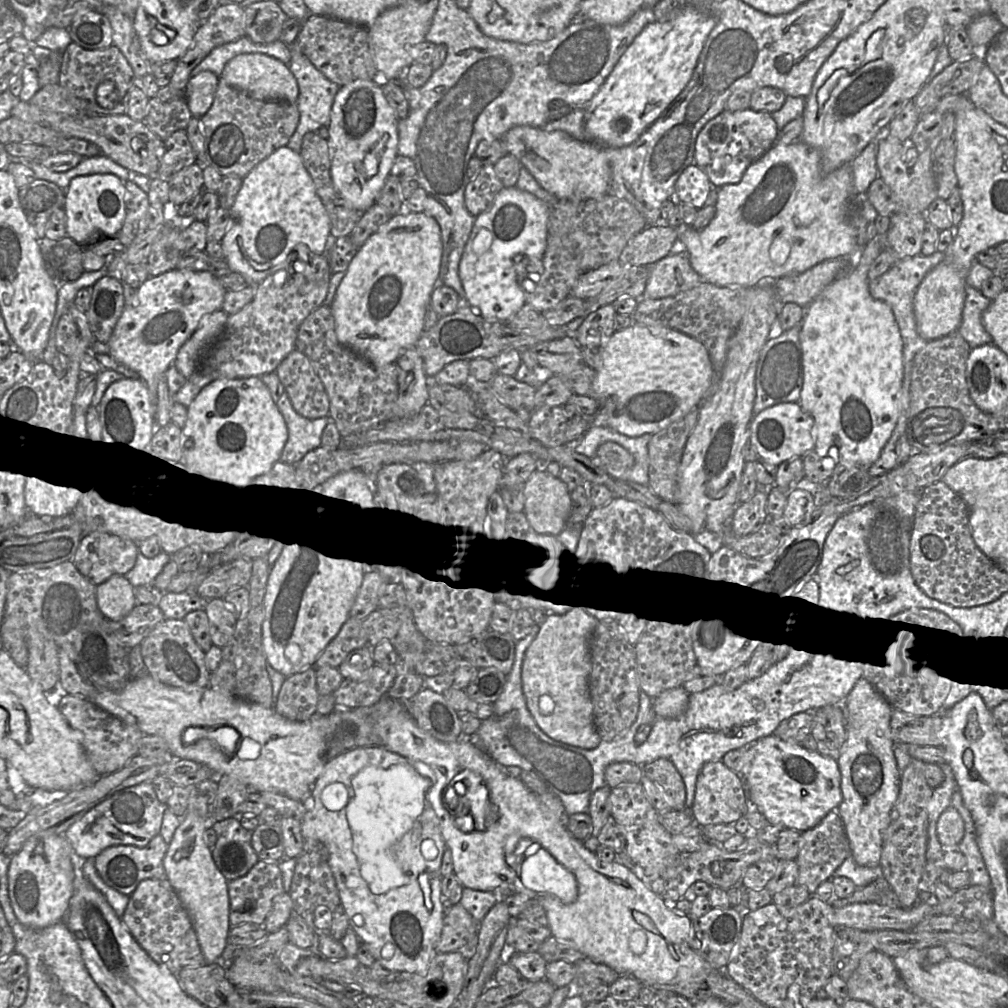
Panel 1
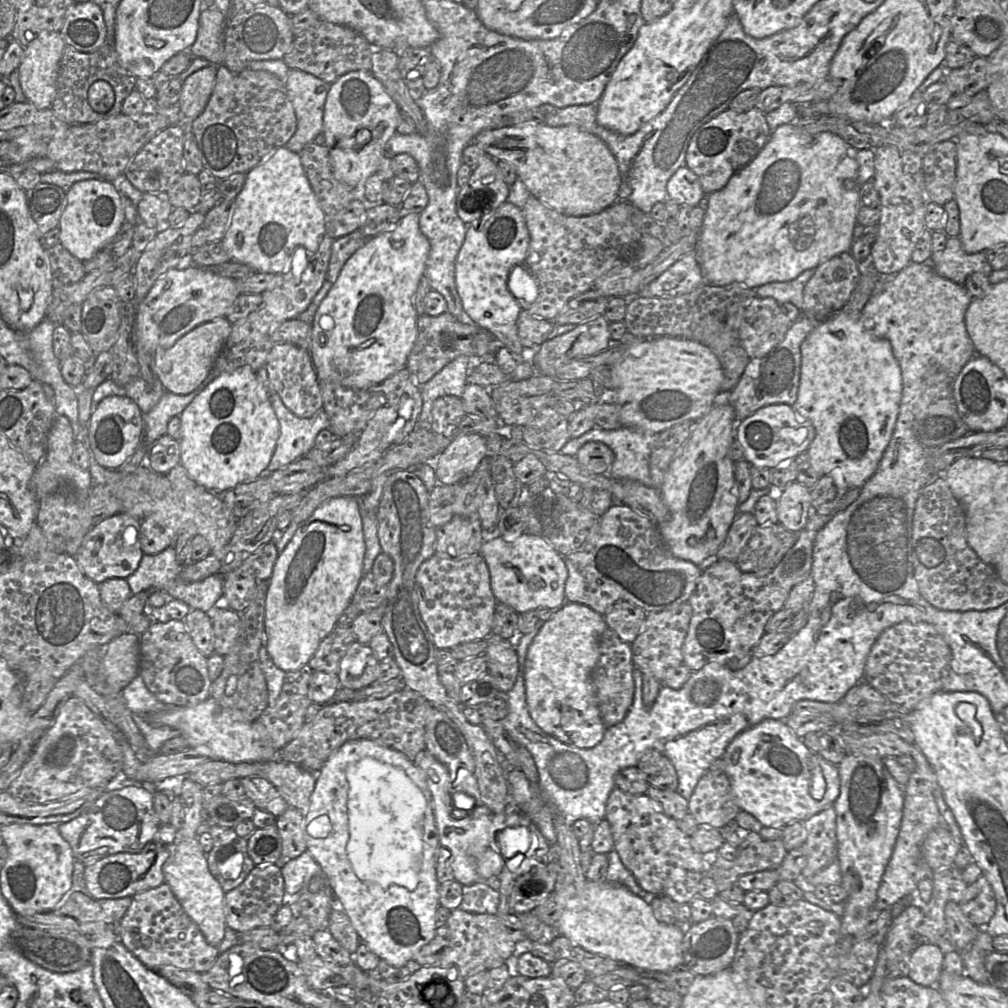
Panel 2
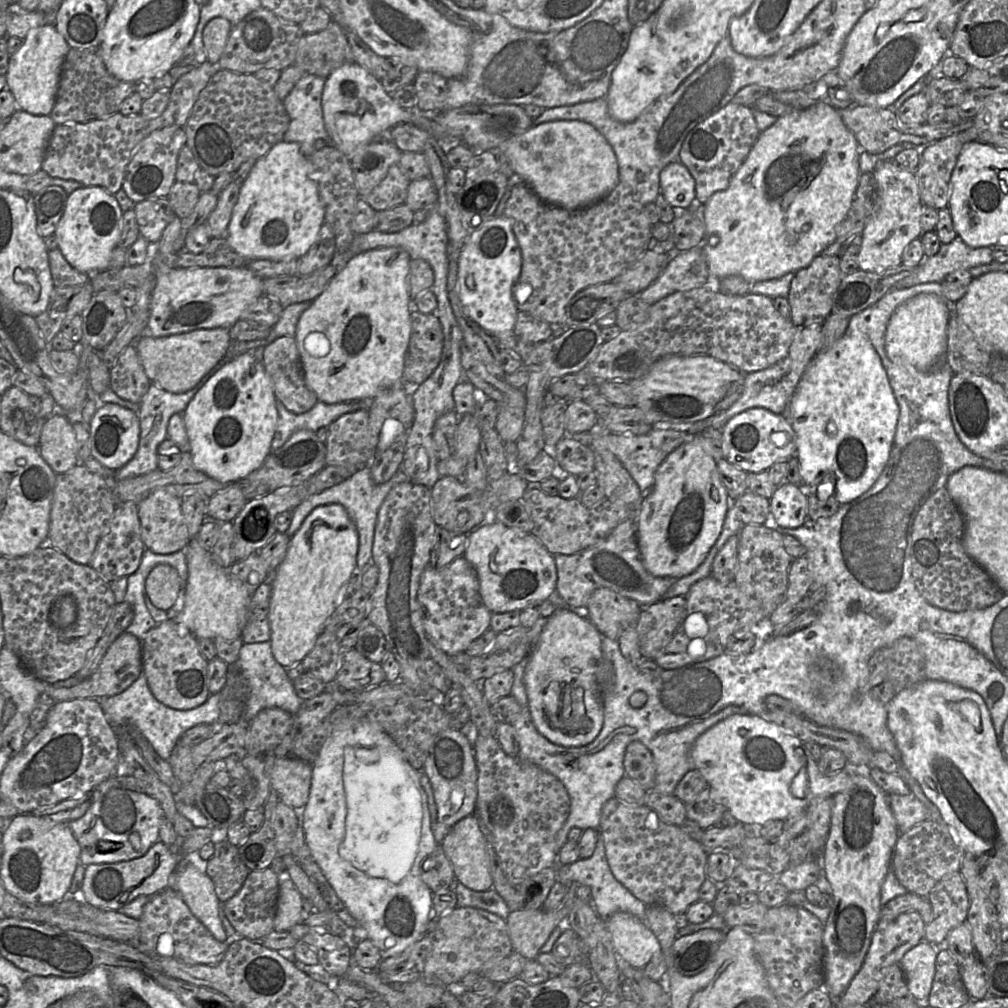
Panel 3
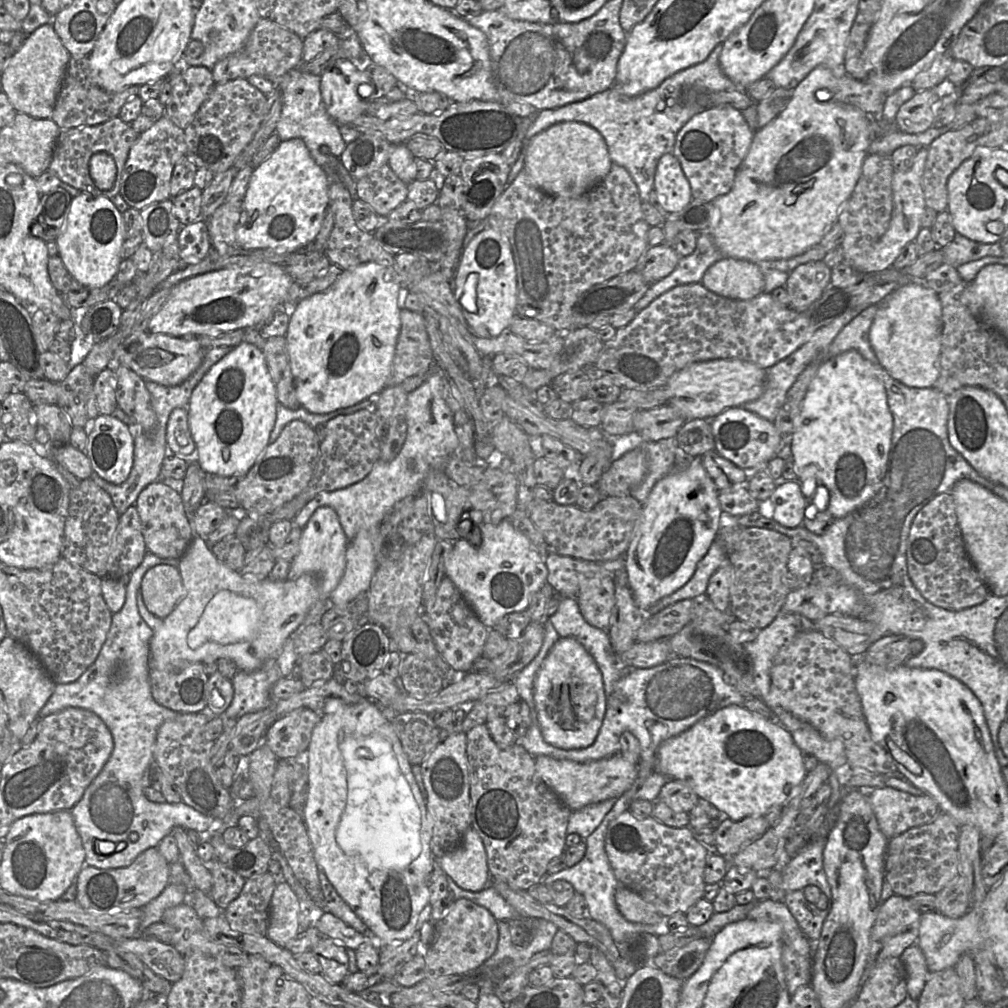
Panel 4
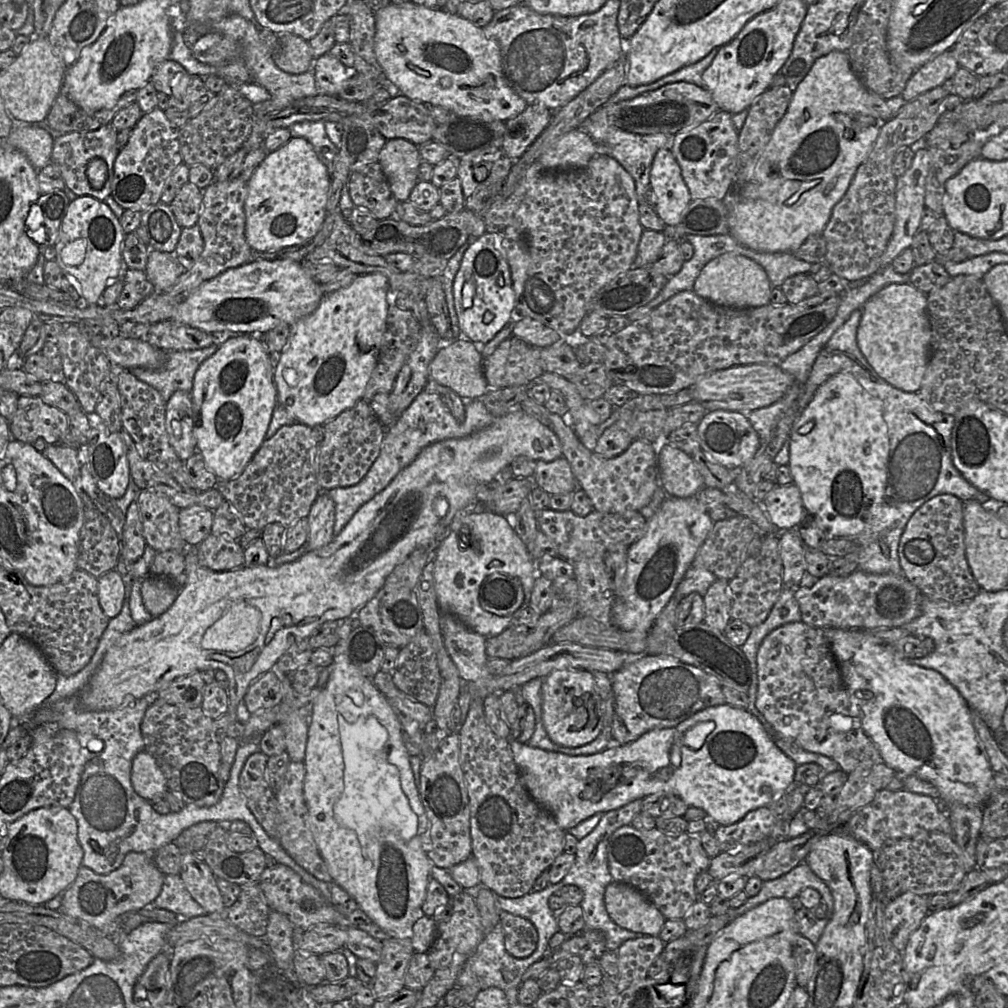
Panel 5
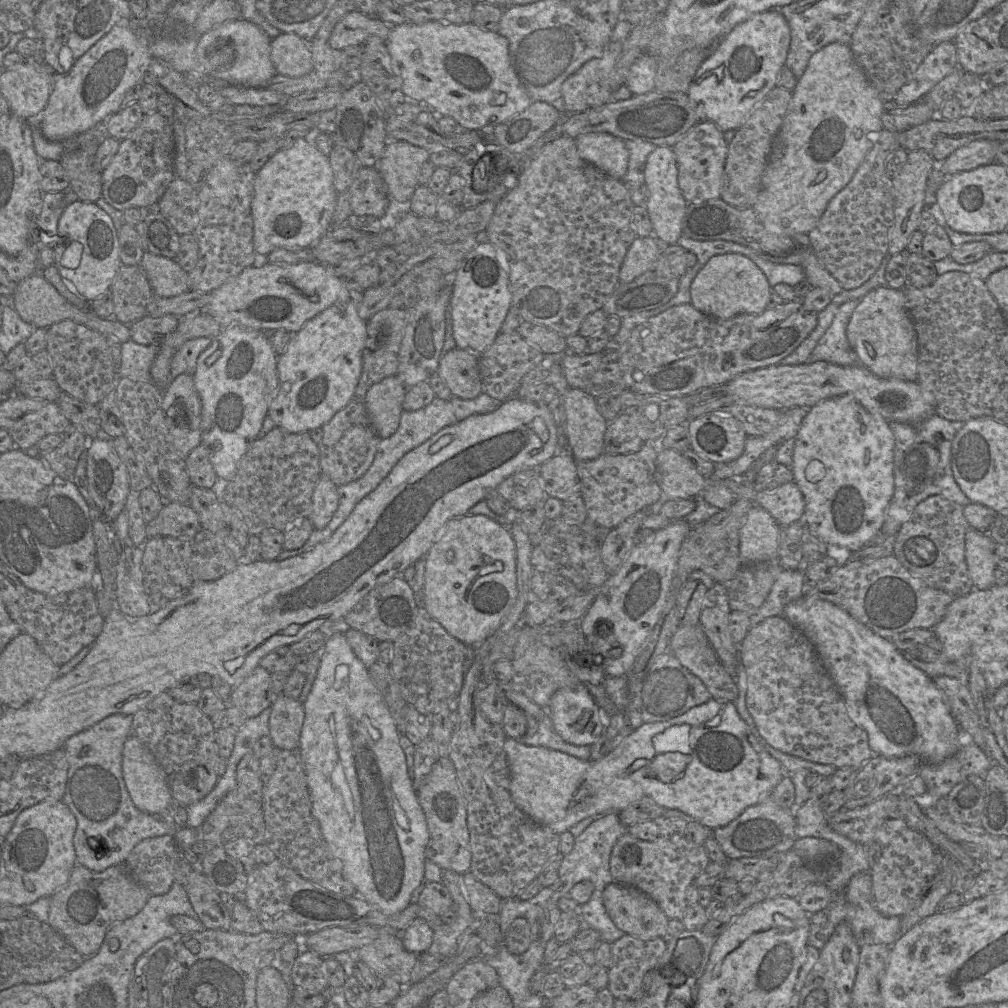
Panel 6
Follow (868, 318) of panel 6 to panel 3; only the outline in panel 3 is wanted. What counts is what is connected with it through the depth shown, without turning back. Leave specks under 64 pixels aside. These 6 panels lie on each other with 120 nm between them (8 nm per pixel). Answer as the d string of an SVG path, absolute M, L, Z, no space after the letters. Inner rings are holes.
M921 293L901 304L891 316L885 334L885 351L896 365L913 365L926 372L947 361L949 310L939 296Z

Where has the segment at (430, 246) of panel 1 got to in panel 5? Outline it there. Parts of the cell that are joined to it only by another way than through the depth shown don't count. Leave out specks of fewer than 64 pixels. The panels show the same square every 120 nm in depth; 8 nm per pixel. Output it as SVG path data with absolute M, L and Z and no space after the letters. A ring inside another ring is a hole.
M382 273L357 275L348 287L324 294L315 311L291 326L287 344L275 367L274 379L277 403L285 408L295 422L310 427L325 424L362 399L386 330L389 307L386 297L389 288L388 278Z

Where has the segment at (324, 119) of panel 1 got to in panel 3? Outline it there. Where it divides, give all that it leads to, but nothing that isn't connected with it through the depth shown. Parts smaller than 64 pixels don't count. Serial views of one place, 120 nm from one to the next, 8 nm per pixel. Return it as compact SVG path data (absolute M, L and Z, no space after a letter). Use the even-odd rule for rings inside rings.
M305 75L283 100L290 118L283 141L298 143L305 157L309 157L315 151L314 143L319 139L332 145L322 112L321 99L325 80L320 76Z

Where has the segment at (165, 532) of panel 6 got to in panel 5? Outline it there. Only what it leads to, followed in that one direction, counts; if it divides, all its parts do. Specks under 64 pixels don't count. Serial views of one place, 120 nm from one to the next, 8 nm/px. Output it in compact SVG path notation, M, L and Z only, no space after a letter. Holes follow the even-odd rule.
M202 506L180 509L179 529L188 547L196 547L210 534L214 510Z

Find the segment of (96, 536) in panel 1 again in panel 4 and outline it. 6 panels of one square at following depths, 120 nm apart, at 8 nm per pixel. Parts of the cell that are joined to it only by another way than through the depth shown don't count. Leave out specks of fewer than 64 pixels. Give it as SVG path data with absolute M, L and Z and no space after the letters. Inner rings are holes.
M133 505L119 516L105 570L99 577L128 577L143 561L146 550L139 513Z

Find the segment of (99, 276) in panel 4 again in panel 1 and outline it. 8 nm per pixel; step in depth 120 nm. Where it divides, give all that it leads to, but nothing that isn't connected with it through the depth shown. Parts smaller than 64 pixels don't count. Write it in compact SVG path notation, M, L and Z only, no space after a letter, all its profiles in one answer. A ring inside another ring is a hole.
M92 174L73 178L65 190L66 237L87 246L103 237L116 237L125 216L124 181L113 174Z

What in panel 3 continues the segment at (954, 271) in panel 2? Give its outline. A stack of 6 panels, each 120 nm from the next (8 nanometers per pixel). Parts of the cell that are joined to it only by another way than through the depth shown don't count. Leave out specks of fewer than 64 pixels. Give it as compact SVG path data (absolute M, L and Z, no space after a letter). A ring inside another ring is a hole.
M956 236L950 243L941 244L935 255L925 257L909 276L897 281L891 290L929 282L941 283L948 274L956 270L969 270L993 261L991 247L973 248L960 236Z

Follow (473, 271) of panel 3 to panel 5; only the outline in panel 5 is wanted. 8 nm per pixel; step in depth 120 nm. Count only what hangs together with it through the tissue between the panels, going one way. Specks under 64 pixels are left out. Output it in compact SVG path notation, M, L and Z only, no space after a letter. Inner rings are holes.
M484 233L465 251L453 284L454 305L458 326L473 343L487 343L515 316L515 292L509 264L501 250L498 235ZM486 312L493 314L490 323L484 323Z

